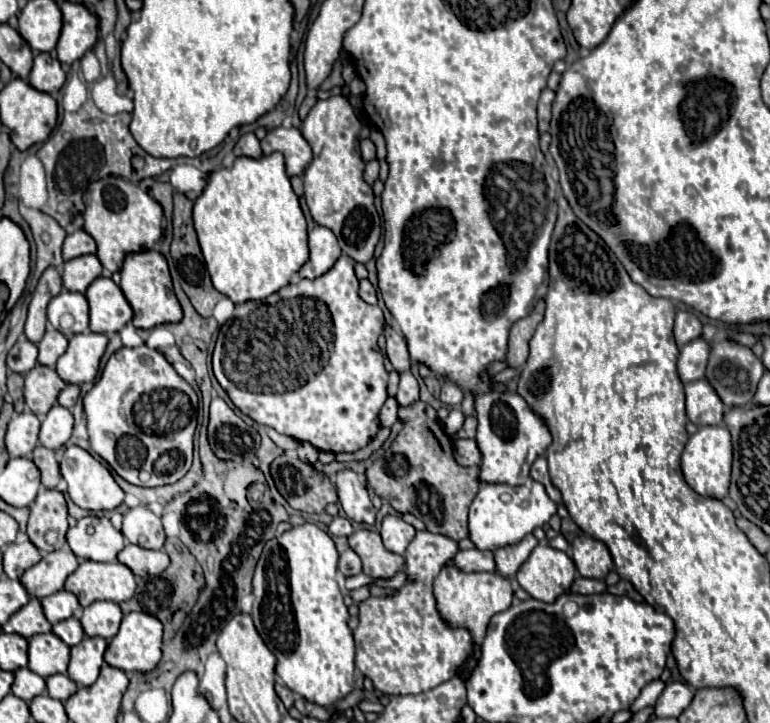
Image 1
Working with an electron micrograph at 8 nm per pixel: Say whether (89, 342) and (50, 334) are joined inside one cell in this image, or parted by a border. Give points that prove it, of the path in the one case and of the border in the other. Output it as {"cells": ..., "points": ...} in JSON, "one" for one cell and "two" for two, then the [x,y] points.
{"cells":"two","points":[[56,368],[56,364],[59,360],[59,357],[61,357],[61,355],[64,355],[65,351],[67,351],[68,349],[68,338]]}

